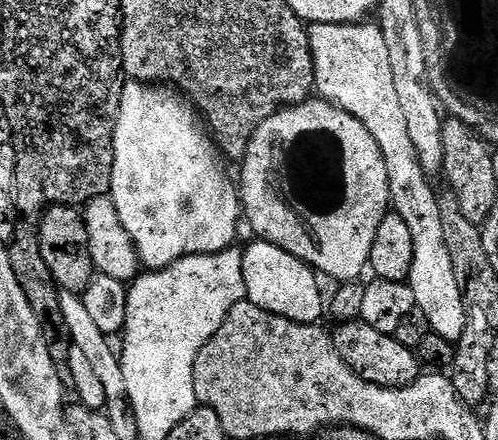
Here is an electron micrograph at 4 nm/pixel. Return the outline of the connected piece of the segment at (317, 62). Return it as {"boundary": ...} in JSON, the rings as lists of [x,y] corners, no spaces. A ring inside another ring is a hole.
{"boundary":[[[367,24],[311,25],[308,28],[307,38],[315,68],[314,92],[322,100],[355,116],[377,141],[383,156],[385,184],[391,188],[387,188],[390,204],[394,212],[405,219],[413,234],[413,267],[409,284],[415,304],[425,311],[432,333],[457,343],[461,339],[461,331],[465,331],[465,307],[457,275],[453,275],[449,247],[445,247],[445,234],[441,232],[439,198],[427,182],[430,180],[421,167],[413,139],[409,139],[409,127],[405,124],[405,115],[393,84],[385,35],[381,35],[378,24]]]}

